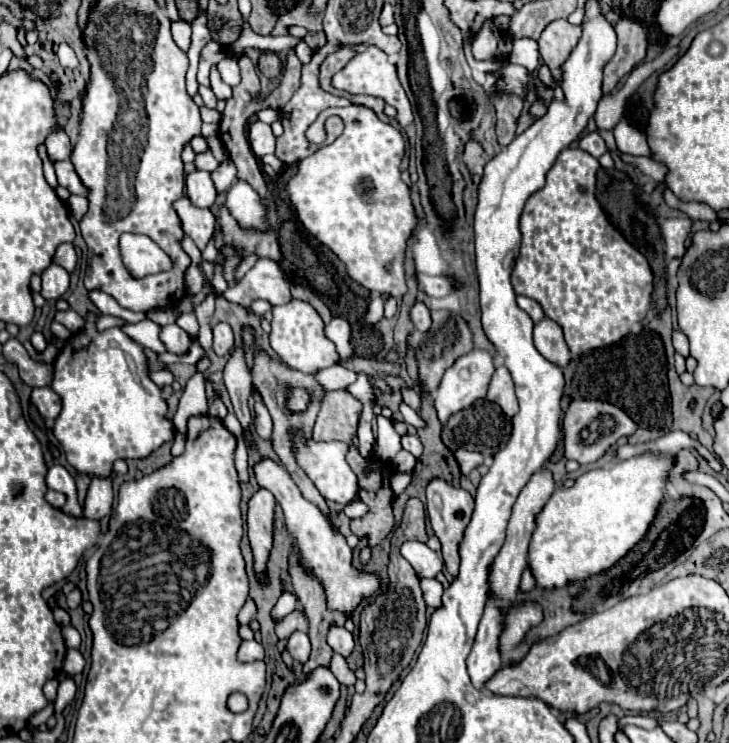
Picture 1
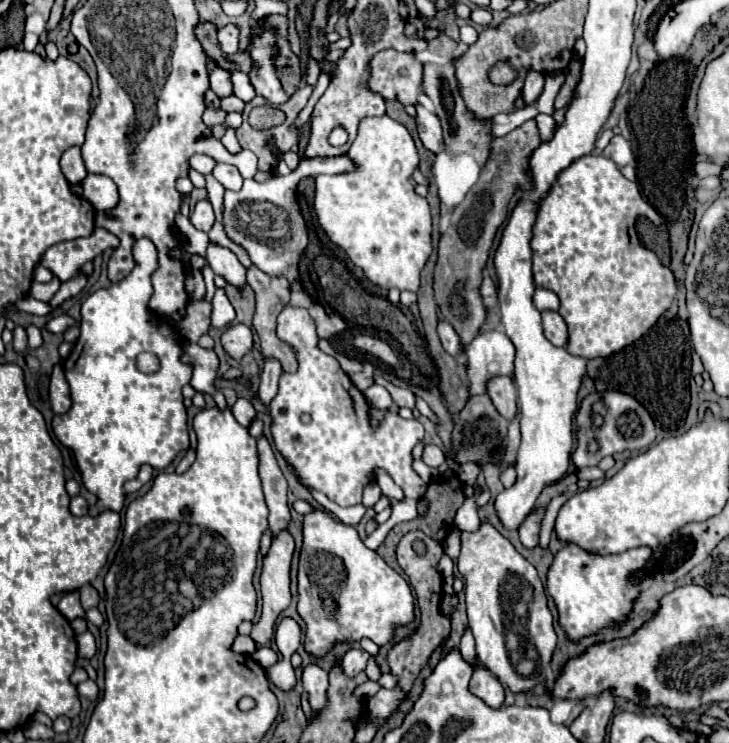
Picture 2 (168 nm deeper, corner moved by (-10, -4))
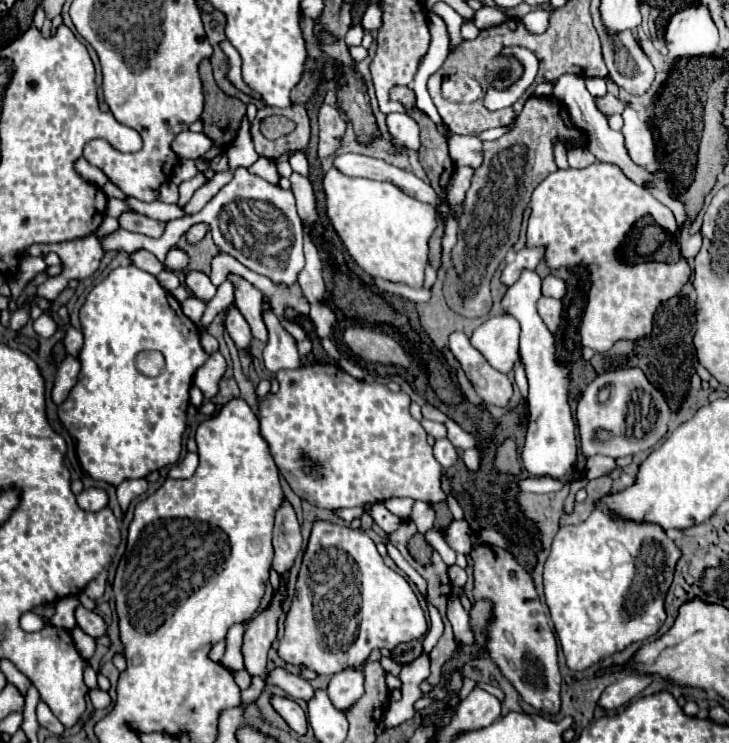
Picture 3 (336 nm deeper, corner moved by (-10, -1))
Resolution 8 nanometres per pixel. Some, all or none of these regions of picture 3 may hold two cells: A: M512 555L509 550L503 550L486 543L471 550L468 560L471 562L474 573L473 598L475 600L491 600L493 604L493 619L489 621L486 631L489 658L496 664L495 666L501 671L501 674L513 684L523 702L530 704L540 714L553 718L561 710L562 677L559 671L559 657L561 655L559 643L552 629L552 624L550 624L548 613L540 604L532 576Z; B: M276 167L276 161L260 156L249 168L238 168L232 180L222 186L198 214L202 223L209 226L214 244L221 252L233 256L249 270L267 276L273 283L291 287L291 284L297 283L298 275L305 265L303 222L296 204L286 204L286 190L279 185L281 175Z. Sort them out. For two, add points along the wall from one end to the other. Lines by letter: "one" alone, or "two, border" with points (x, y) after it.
A: one
B: two, border (246, 169), (251, 173), (260, 175), (271, 183), (279, 185)

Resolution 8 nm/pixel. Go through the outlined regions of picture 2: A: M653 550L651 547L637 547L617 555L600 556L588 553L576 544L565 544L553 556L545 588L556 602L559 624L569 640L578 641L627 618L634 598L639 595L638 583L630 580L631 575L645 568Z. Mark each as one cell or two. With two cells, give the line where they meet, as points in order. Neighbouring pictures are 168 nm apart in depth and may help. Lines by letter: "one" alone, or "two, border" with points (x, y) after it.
A: one

